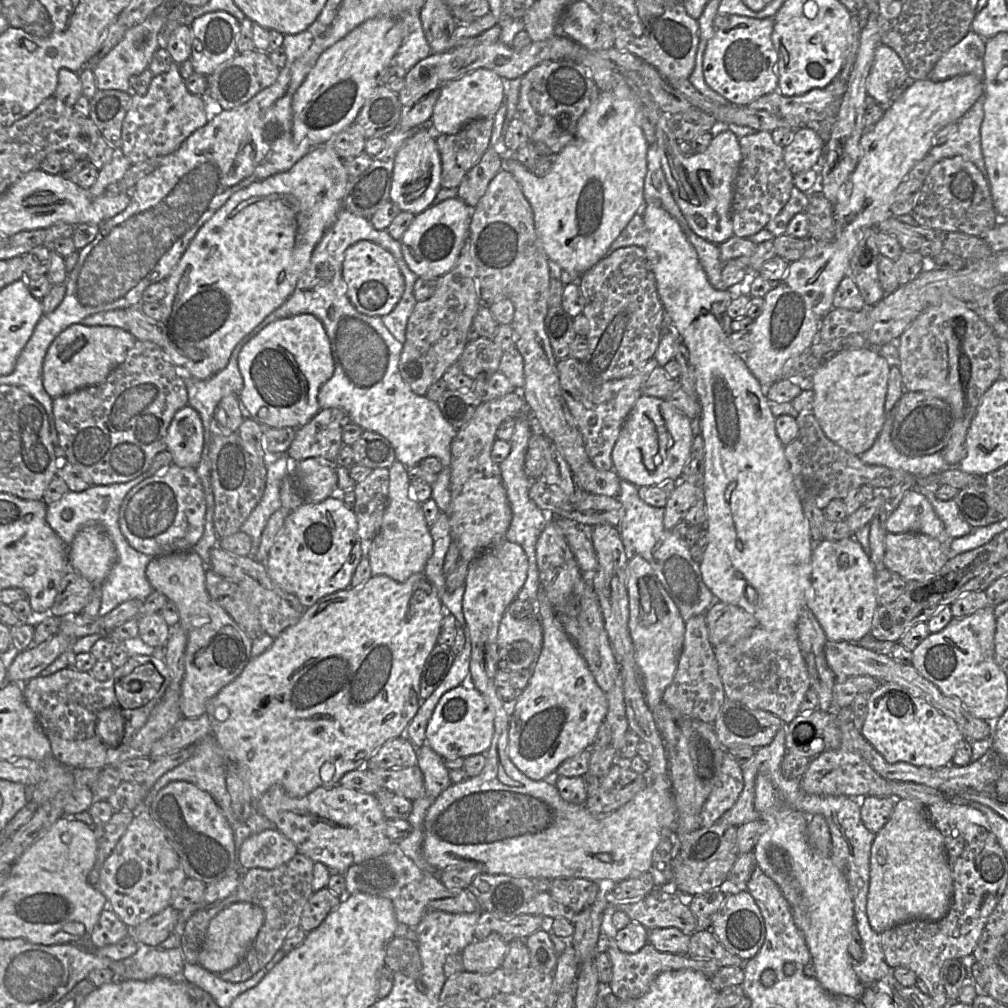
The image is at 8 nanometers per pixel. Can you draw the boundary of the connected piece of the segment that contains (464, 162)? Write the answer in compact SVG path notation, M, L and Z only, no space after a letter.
M493 117L480 118L468 122L456 134L435 134L441 157L441 188L458 188L467 172L480 161L490 147L493 124Z

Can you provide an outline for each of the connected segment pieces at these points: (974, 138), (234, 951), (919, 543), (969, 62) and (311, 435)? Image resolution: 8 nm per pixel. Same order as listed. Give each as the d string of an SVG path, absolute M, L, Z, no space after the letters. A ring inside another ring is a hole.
M985 95L981 96L965 116L957 122L957 131L951 139L941 146L933 146L930 149L928 155L935 162L954 156L962 156L974 163L982 174L987 177L980 134L984 119L984 102Z
M247 902L231 904L210 921L198 965L217 975L236 967L248 953L263 923L261 907Z
M888 533L885 567L906 581L925 580L937 574L949 560L947 547L922 533Z
M974 30L956 45L946 51L928 76L931 81L944 81L949 78L971 74L983 80L986 39Z
M324 408L296 433L286 454L292 463L313 457L334 464L343 445L342 432L350 423L347 413L340 408Z

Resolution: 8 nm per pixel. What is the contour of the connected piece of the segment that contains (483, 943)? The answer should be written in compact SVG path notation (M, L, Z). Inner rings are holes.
M498 933L474 940L461 952L464 971L489 973L502 966L508 943Z

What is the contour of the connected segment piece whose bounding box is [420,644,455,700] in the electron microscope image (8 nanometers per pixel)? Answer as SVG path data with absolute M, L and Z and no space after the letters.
M436 644L426 658L420 682L420 697L429 698L448 674L455 656L451 648Z

